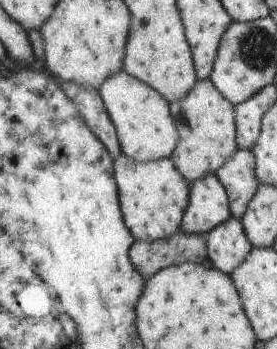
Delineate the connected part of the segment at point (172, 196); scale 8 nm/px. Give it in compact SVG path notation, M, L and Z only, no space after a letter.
M121 152L113 160L113 169L121 213L129 233L137 241L169 239L180 231L183 214L189 203L190 185L177 171L171 158L139 163Z

